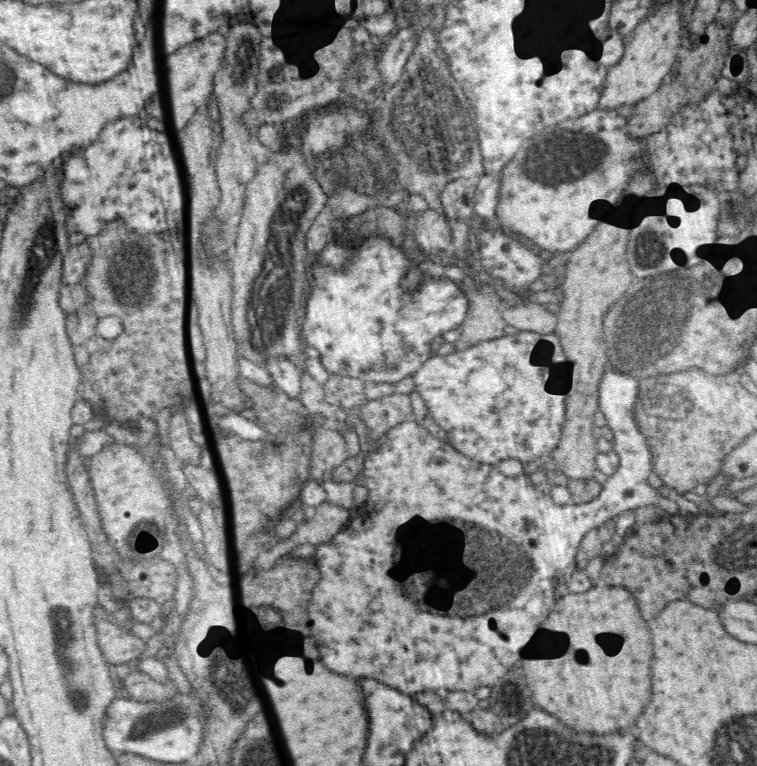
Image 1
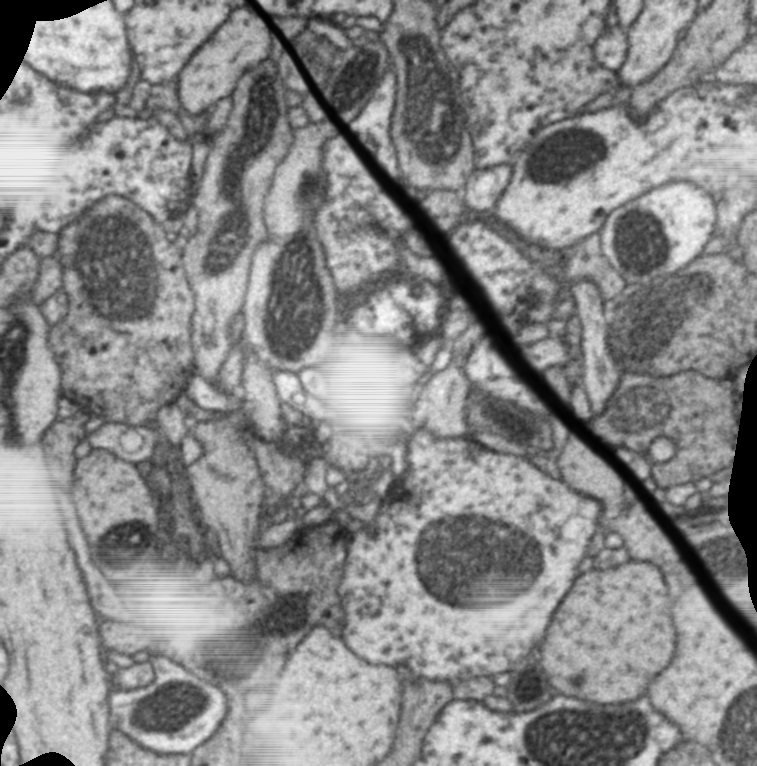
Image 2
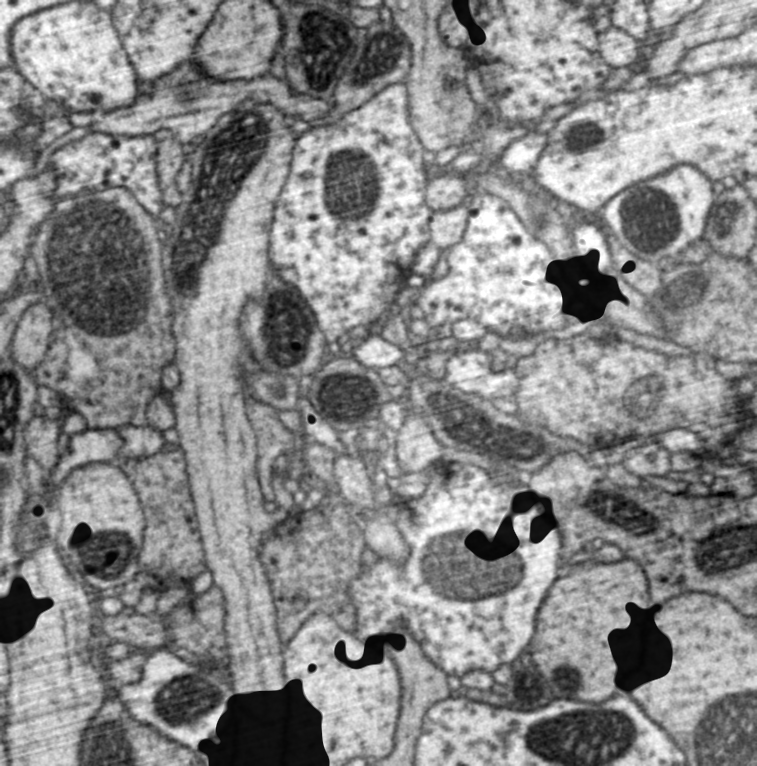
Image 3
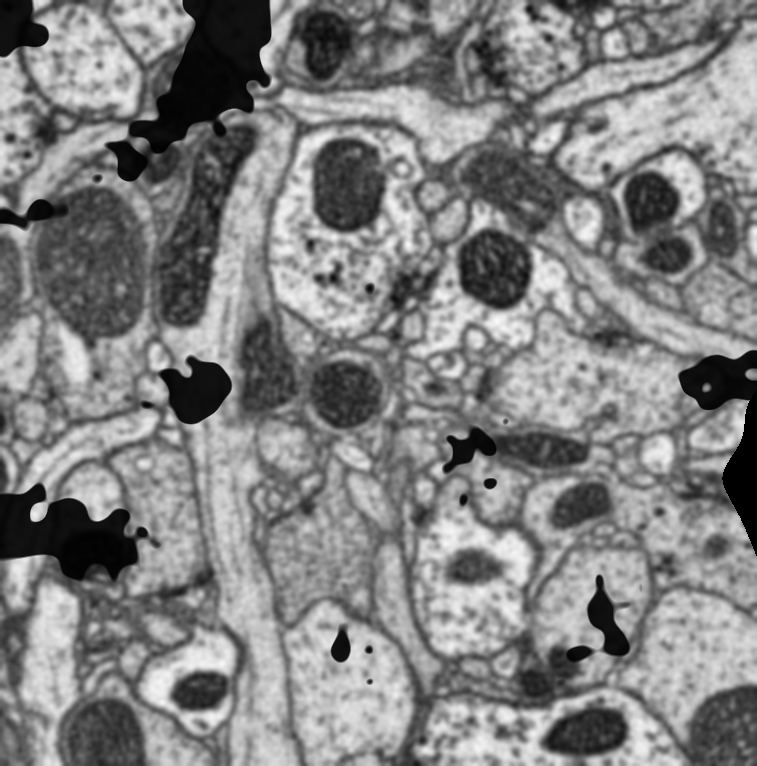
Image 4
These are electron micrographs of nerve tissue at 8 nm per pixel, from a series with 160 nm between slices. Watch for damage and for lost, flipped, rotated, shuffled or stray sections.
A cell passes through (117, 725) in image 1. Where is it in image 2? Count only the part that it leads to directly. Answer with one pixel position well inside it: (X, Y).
(179, 712)

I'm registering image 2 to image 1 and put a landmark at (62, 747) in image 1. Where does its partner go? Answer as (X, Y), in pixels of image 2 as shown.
(57, 747)

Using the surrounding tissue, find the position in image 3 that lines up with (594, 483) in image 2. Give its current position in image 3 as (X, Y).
(580, 494)

